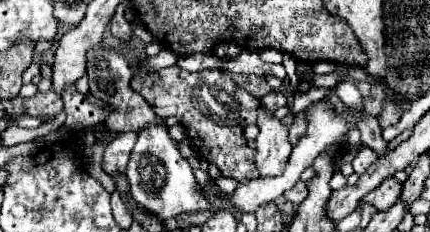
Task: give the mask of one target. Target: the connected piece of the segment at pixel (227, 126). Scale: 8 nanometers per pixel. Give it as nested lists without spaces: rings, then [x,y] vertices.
[[[174,65],[156,73],[140,71],[130,85],[134,91],[136,85],[142,85],[140,95],[152,105],[158,117],[176,117],[188,129],[188,137],[198,155],[202,155],[208,163],[214,163],[224,177],[232,177],[240,183],[258,177],[254,149],[250,149],[244,139],[244,127],[256,123],[258,99],[238,87],[228,73],[220,69],[188,73]]]

